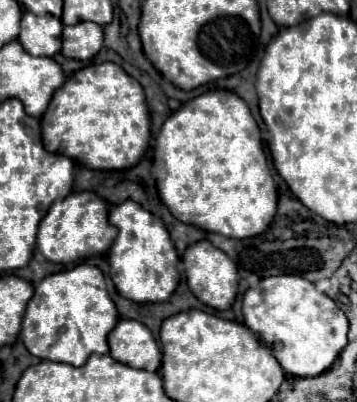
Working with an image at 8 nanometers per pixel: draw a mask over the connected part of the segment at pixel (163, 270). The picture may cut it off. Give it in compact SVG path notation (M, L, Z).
M125 201L111 209L109 213L111 225L117 227L117 239L109 249L109 265L111 265L111 279L117 291L137 303L155 303L165 301L177 287L179 273L173 271L179 255L177 249L163 225L161 219L145 211L135 201Z

